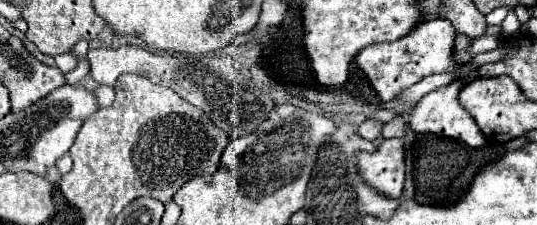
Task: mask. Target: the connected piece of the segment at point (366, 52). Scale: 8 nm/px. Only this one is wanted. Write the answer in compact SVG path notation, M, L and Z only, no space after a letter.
M442 18L428 20L422 26L414 28L414 32L410 32L410 36L404 36L402 40L366 46L364 50L358 52L356 64L368 76L376 94L384 102L388 102L398 92L402 92L404 88L420 82L424 76L444 72L459 72L460 77L458 79L468 80L471 69L466 64L460 66L454 60L454 40L456 40L456 30L454 30L450 20L442 20Z

